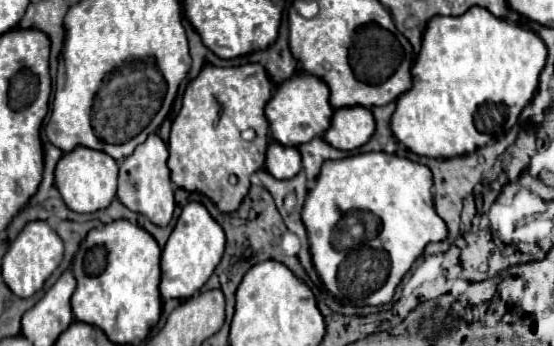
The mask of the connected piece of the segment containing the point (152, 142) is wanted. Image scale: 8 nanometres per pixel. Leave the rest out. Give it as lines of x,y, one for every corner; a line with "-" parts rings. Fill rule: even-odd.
157,133
147,137
145,143
141,143
127,159
119,165
119,189
117,199
131,211
145,215
151,223
159,227
167,227
167,223
173,217
175,201
173,201
173,185
169,179
169,167
167,167
167,145
159,139

